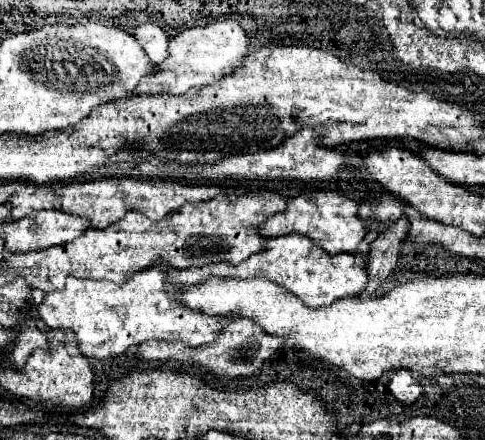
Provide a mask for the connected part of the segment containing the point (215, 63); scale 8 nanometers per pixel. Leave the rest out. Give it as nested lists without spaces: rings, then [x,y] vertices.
[[[217,20],[203,28],[189,28],[169,42],[169,58],[155,66],[153,76],[145,76],[137,84],[135,94],[185,94],[191,88],[215,84],[233,68],[239,68],[249,54],[249,36],[237,20]]]

